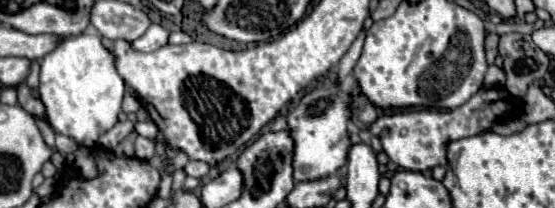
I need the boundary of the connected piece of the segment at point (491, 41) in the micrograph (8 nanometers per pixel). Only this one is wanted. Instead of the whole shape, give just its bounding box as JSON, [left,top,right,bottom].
[485,32,499,64]

